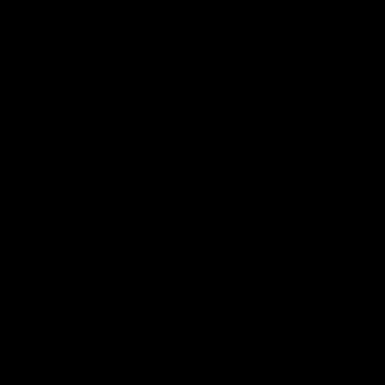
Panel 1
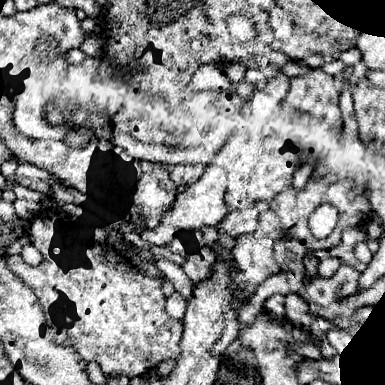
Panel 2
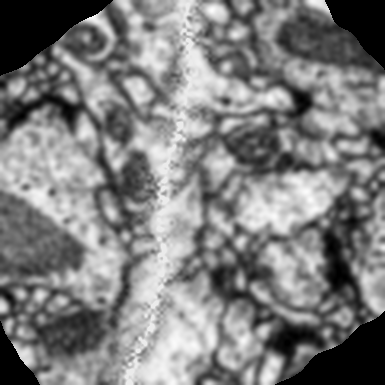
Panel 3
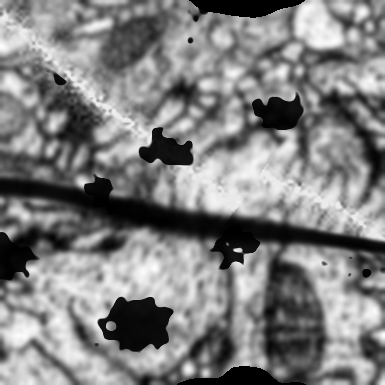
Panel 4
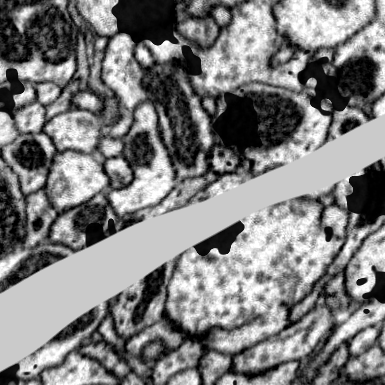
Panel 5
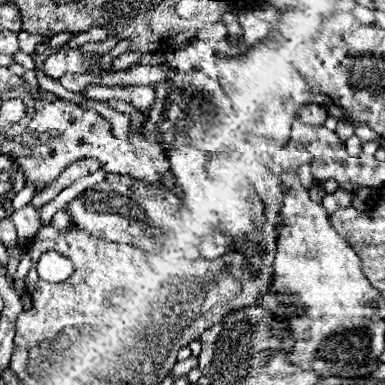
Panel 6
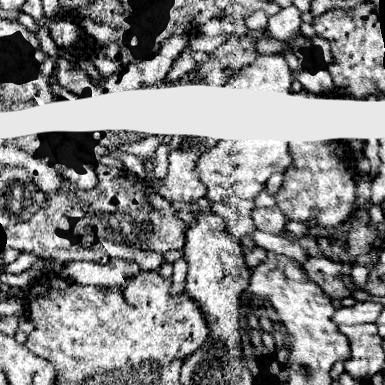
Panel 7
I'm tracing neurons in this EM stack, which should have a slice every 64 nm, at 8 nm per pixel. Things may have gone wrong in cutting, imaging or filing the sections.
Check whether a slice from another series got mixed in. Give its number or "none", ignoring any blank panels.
5

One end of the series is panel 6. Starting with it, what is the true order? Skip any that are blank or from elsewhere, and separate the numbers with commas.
6, 3, 7, 4, 2

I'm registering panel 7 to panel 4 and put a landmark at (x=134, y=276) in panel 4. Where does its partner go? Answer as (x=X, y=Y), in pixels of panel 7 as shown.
(x=118, y=352)

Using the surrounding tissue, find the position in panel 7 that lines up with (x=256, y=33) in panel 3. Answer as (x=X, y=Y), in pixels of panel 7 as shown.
(x=110, y=20)

